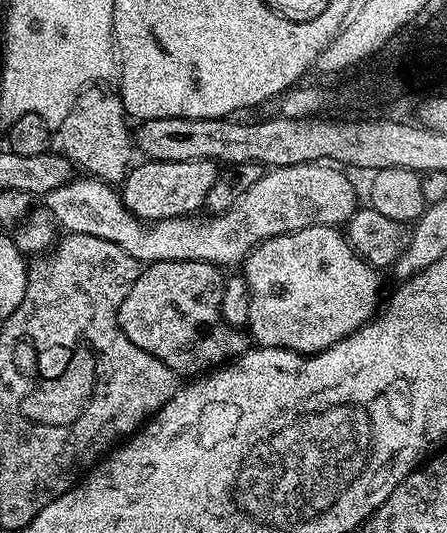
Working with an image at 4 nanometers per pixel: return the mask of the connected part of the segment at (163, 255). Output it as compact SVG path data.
M305 162L291 166L275 166L267 169L222 214L205 216L187 216L184 218L165 218L159 222L144 224L142 219L136 218L125 204L122 203L121 193L111 183L101 182L99 178L89 176L71 177L62 186L45 195L44 206L50 210L50 217L63 231L84 236L100 236L100 240L108 240L124 252L128 252L140 264L151 262L212 262L219 268L227 268L233 262L241 263L264 240L272 236L280 236L288 232L296 232L300 228L309 226L336 226L341 227L349 222L355 210L359 209L358 194L350 183L345 169L328 162Z

